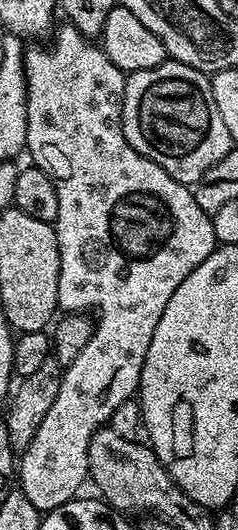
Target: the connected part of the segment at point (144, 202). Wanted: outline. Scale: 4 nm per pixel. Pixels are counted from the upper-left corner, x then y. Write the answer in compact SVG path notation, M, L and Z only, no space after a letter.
M67 22L61 24L61 28L59 25L51 33L50 39L47 41L49 44L45 48L28 46L22 52L24 78L28 82L28 101L26 102L28 143L26 152L27 155L32 155L31 163L35 167L41 168L50 178L50 182L54 182L54 186L58 190L58 218L54 225L58 238L58 250L60 251L58 305L68 314L95 314L96 317L90 342L86 342L86 346L82 346L82 354L78 354L78 358L74 358L74 362L63 369L58 386L58 398L54 398L54 406L50 406L46 418L42 418L42 426L38 426L38 434L34 434L34 440L30 442L30 446L18 460L19 491L24 492L26 498L30 498L30 502L42 514L53 512L55 508L62 506L67 500L77 499L79 492L76 491L83 486L84 480L86 484L89 479L88 447L90 446L90 438L95 434L97 428L103 428L111 421L114 410L118 410L118 406L122 406L122 402L133 399L137 395L142 366L146 362L146 350L150 350L150 338L154 338L154 330L158 327L158 318L162 318L162 310L166 310L166 302L170 302L174 290L178 290L178 286L182 286L182 282L186 282L189 274L199 264L206 262L206 258L210 258L210 254L218 246L216 231L212 225L212 216L198 206L193 189L187 184L179 184L177 180L170 178L170 174L166 174L166 170L162 170L162 166L158 166L150 158L138 154L138 150L134 150L134 146L130 146L124 128L120 124L126 74L122 70L118 70L118 66L114 66L114 62L110 62L110 58L99 43L83 36L72 24Z

